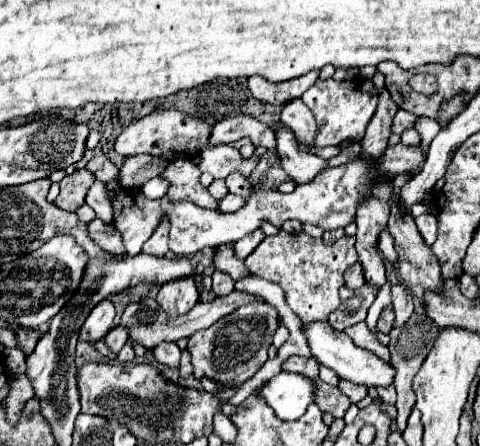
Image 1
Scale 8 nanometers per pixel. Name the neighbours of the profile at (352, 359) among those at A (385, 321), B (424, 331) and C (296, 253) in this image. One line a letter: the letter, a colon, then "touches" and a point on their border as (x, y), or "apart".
A: apart
B: touches (394, 370)
C: touches (315, 320)

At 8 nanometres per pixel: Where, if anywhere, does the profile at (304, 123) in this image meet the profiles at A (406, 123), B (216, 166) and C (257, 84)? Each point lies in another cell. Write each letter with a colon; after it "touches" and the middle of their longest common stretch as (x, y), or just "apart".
A: apart
B: apart
C: touches (290, 101)

